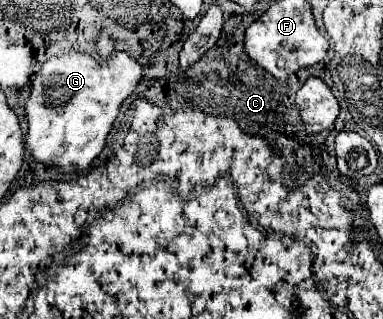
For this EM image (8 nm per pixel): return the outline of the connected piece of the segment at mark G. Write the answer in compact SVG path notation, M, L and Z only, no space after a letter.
M124 51L104 61L88 53L68 53L48 59L40 75L32 81L32 93L26 103L26 147L32 151L34 159L64 171L86 169L104 149L120 105L142 81L142 73L144 67Z

